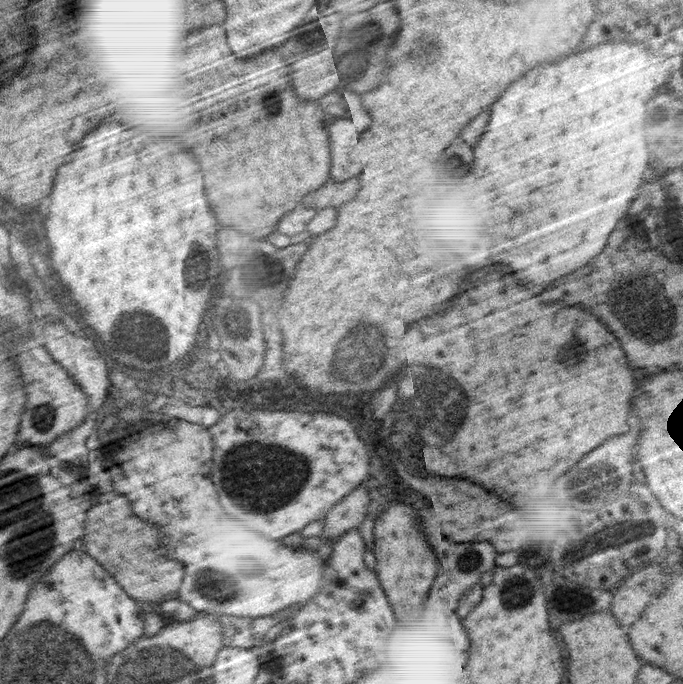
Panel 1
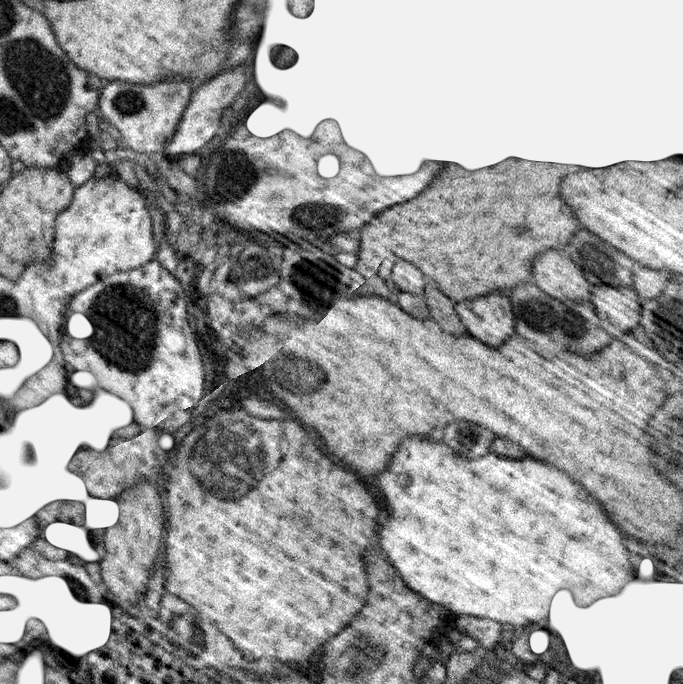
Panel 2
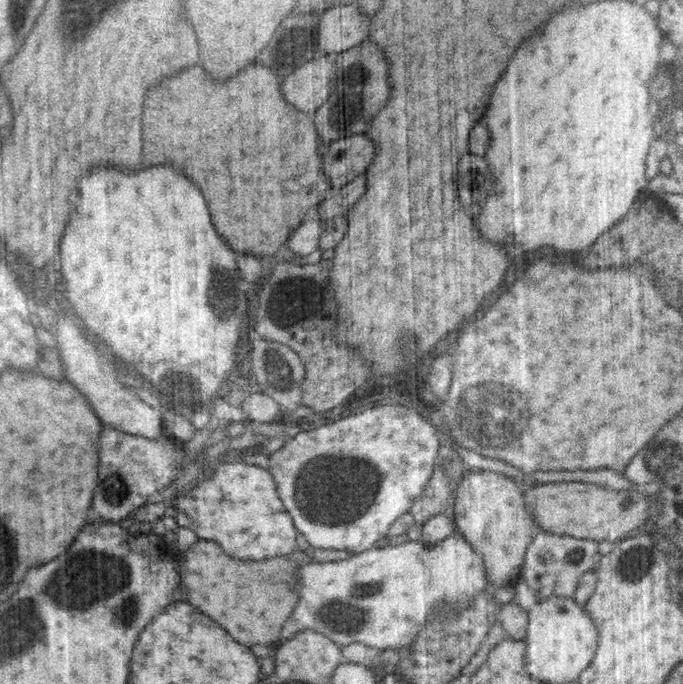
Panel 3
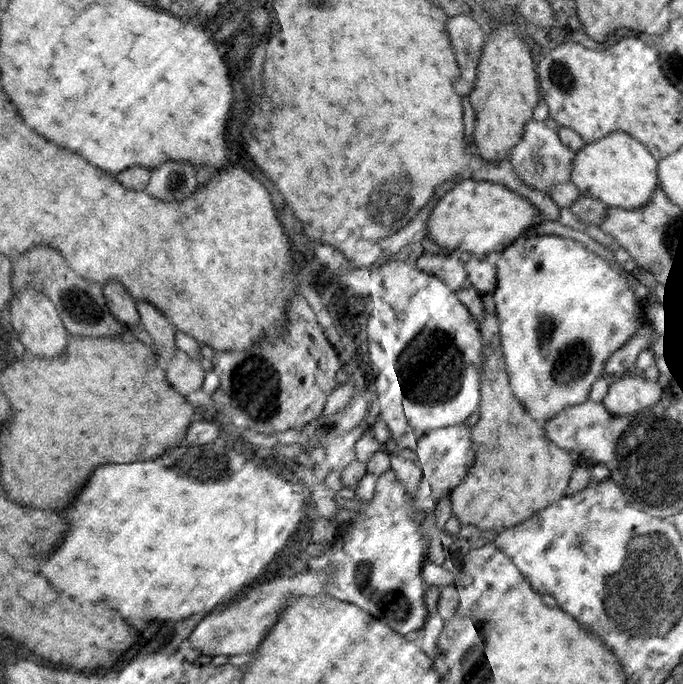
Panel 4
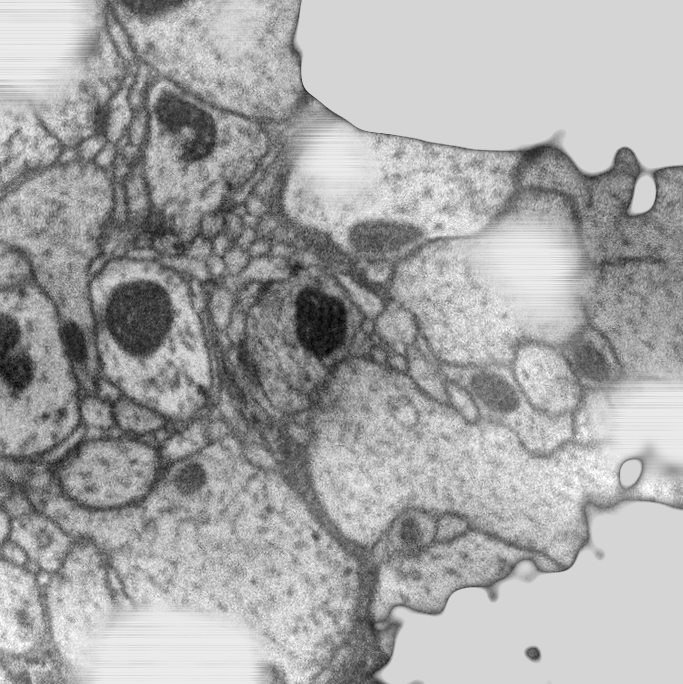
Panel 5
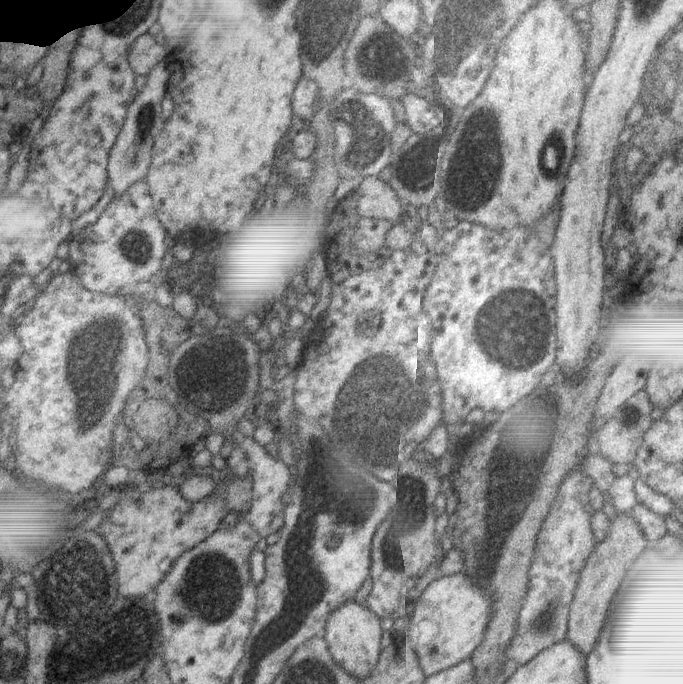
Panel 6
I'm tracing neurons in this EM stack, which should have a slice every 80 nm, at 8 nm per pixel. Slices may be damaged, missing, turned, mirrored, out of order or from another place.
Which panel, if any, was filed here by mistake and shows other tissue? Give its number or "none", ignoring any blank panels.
6

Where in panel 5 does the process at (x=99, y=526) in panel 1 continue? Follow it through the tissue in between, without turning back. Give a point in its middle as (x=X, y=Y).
(x=58, y=219)

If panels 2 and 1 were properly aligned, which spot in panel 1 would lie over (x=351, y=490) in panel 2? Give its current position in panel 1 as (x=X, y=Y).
(x=483, y=288)

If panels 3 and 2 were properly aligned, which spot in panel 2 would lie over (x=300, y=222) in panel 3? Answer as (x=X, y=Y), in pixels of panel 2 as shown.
(x=428, y=272)

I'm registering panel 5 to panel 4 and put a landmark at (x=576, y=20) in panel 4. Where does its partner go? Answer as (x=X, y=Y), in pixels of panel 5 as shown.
(x=5, y=671)

